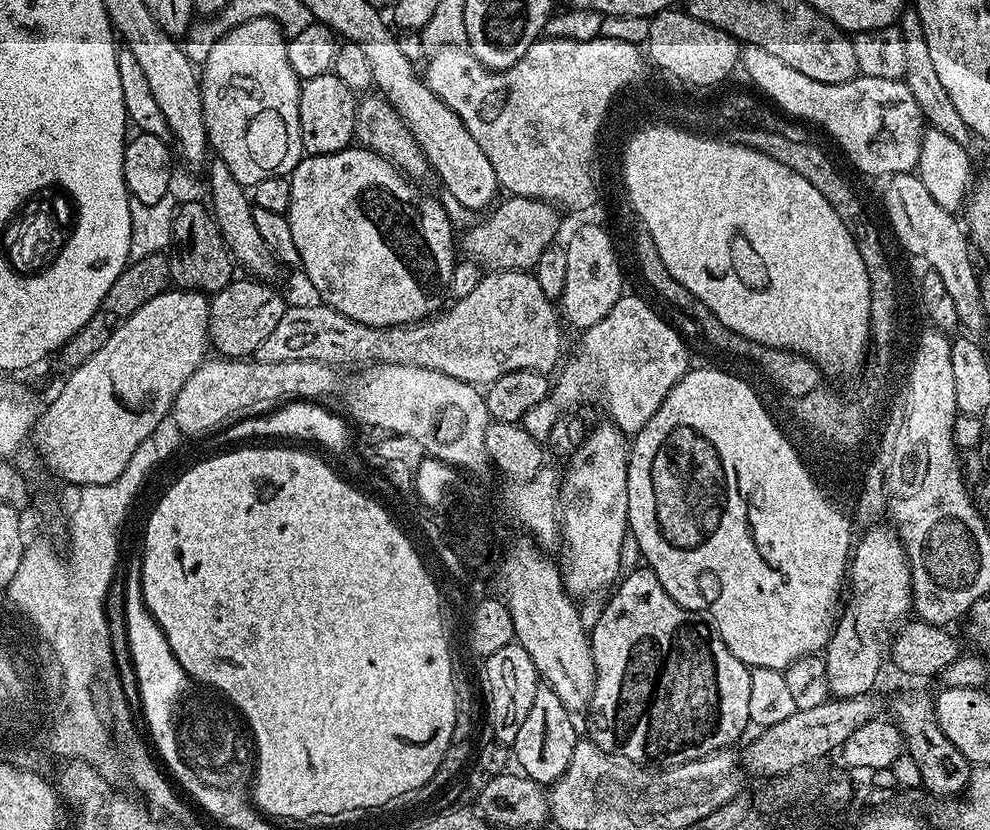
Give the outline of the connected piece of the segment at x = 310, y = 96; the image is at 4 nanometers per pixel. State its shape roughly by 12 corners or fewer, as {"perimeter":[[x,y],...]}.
{"perimeter":[[332,72],[300,85],[309,156],[349,147],[357,93]]}

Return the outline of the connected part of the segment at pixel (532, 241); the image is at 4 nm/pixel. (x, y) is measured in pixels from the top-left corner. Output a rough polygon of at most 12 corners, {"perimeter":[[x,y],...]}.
{"perimeter":[[513,195],[473,223],[459,251],[484,270],[527,272],[561,213]]}

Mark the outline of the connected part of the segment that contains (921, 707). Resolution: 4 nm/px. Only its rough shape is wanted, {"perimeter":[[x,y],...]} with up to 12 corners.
{"perimeter":[[900,696],[890,716],[923,791],[959,797],[967,758],[942,734],[933,697]]}

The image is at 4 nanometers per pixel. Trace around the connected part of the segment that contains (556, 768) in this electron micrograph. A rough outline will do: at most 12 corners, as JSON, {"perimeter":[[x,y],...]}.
{"perimeter":[[537,687],[510,746],[519,771],[550,786],[570,766],[573,713]]}

